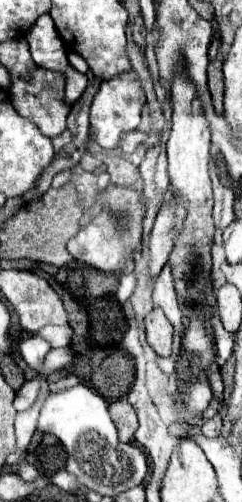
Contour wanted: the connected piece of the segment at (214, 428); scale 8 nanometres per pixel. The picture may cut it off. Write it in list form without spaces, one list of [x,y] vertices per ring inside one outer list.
[[[220,413],[216,417],[212,417],[212,419],[208,419],[208,421],[202,423],[202,433],[206,437],[210,437],[210,439],[218,437],[220,431],[222,431],[222,417],[220,417]]]

